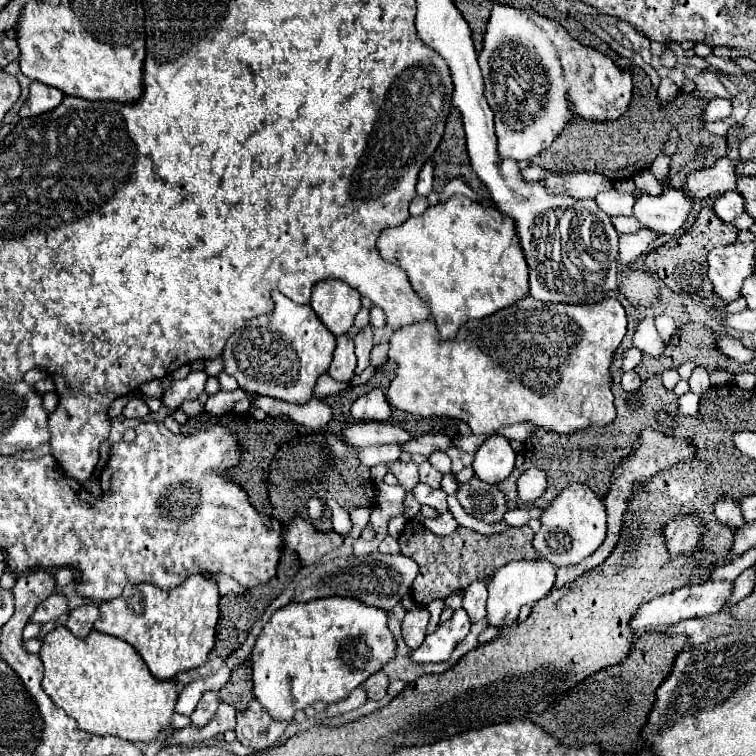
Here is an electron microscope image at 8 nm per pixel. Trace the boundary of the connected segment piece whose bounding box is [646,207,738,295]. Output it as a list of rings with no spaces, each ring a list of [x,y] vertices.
[[[704,207],[694,225],[678,239],[664,243],[656,251],[646,255],[646,267],[654,271],[674,293],[678,295],[710,295],[712,285],[708,279],[708,253],[718,245],[730,245],[738,237],[738,229],[734,223],[724,223],[712,207]]]

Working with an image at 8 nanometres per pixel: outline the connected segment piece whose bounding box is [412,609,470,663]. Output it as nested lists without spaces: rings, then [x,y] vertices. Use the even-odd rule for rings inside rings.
[[[456,609],[452,619],[440,623],[436,633],[428,635],[424,643],[412,651],[414,663],[442,663],[448,661],[454,647],[470,633],[470,619],[464,609]]]

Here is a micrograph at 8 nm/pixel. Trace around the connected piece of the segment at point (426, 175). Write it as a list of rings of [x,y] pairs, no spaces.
[[[428,161],[428,163],[422,167],[420,177],[418,177],[416,191],[418,191],[418,195],[424,195],[424,197],[432,193],[432,161]]]

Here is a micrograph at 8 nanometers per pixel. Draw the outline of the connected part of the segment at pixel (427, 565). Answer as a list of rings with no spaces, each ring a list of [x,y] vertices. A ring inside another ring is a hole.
[[[408,521],[404,533],[400,535],[400,551],[414,559],[420,567],[418,577],[412,583],[412,597],[418,605],[428,605],[436,599],[446,599],[454,591],[464,591],[472,581],[486,581],[496,569],[510,561],[536,561],[542,559],[534,547],[532,547],[532,537],[534,531],[524,525],[524,527],[508,527],[502,533],[494,535],[480,535],[472,529],[460,527],[454,535],[450,537],[440,537],[434,535],[430,529],[426,529],[420,521]],[[472,555],[478,555],[478,559],[472,559]]]

